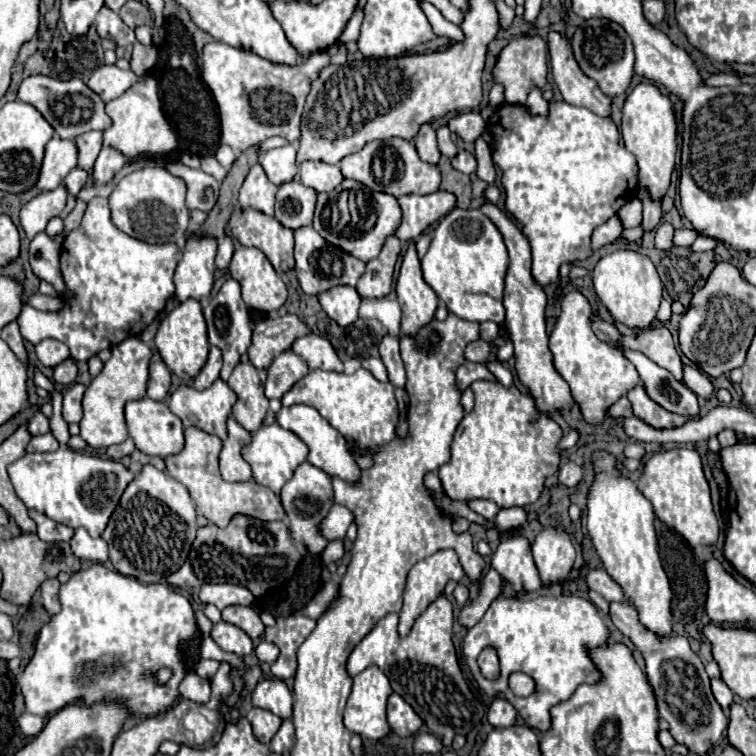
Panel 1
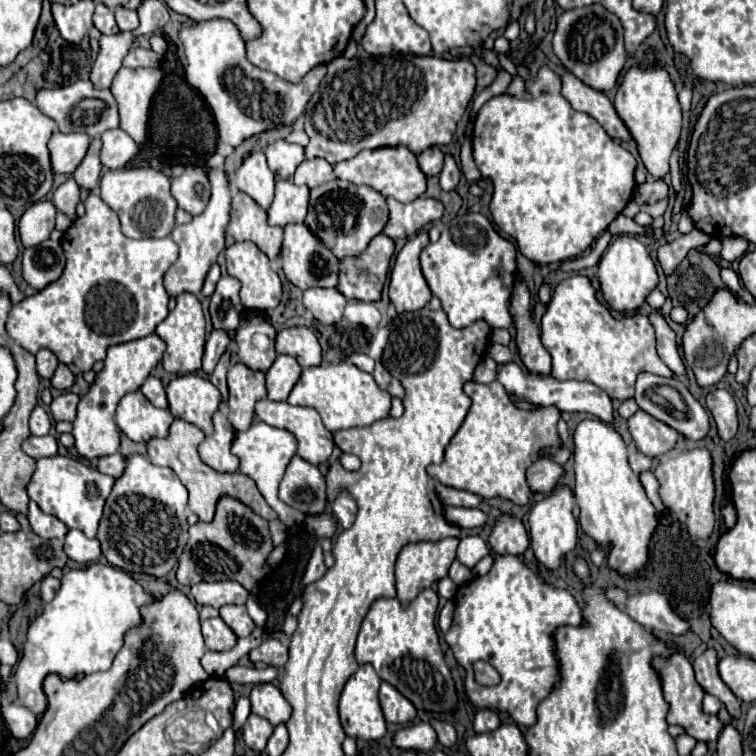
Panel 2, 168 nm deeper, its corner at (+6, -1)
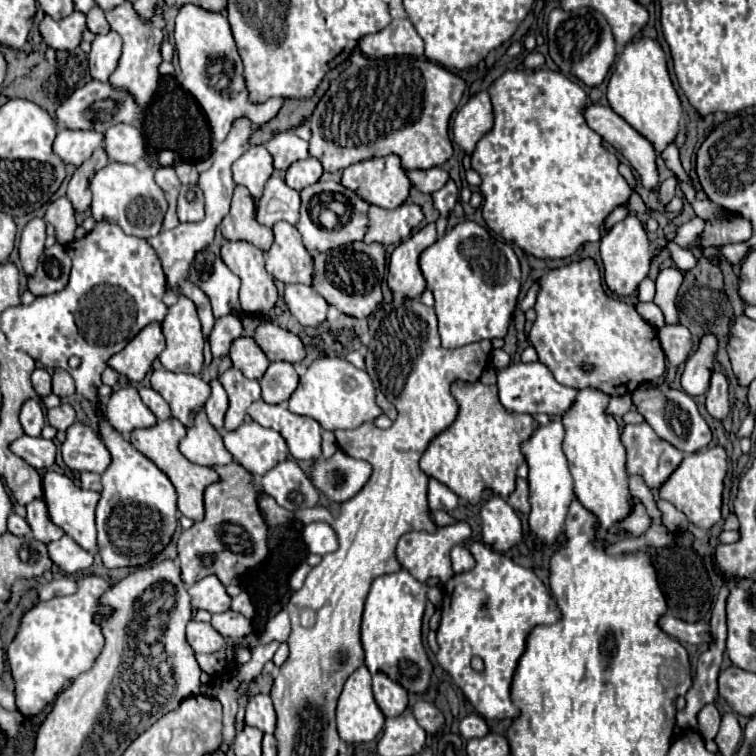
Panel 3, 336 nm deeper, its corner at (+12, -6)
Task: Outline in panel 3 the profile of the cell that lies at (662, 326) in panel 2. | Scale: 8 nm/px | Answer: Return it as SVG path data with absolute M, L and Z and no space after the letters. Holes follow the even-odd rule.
M638 303L636 309L644 317L644 321L648 321L650 325L656 325L656 329L664 327L664 315L656 303Z

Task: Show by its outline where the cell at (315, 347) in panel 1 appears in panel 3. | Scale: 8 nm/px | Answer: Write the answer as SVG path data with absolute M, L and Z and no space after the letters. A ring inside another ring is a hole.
M262 321L254 331L256 345L266 353L270 361L296 363L304 357L304 345L298 335L278 327L272 321Z

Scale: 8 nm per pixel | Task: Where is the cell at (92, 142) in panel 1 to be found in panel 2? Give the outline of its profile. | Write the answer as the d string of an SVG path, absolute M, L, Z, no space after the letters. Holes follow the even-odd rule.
M92 138L90 148L88 148L82 164L74 170L74 180L78 182L78 186L84 186L84 188L92 190L98 184L100 172L102 172L102 164L98 160L100 148L102 148L102 140L100 138Z

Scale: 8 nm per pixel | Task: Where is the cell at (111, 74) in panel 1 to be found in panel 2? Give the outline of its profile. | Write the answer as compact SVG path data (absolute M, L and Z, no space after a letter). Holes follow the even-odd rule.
M120 32L100 38L100 54L96 56L90 72L90 82L94 84L94 88L108 90L112 86L112 80L122 66L122 58L126 56L136 34L138 32Z

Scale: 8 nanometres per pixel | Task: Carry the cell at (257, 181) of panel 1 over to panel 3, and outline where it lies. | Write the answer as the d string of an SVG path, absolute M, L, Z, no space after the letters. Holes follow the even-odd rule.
M252 145L232 167L234 181L238 185L244 185L250 195L258 201L260 193L264 191L264 183L274 171L272 155L264 145Z

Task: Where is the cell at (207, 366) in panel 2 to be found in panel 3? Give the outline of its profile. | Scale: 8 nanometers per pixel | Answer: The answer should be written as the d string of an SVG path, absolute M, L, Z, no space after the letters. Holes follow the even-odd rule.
M224 315L216 321L212 333L210 333L210 349L214 357L222 357L230 351L230 345L234 339L242 335L242 321L236 315Z

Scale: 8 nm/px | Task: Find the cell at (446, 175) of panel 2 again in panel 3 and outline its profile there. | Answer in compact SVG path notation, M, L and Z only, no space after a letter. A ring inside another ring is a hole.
M450 179L450 181L444 185L444 189L432 193L432 199L434 199L434 207L436 207L438 213L440 213L440 219L436 221L436 227L438 227L438 235L442 237L444 231L446 231L446 225L448 225L448 217L452 215L454 205L456 205L456 201L458 201L458 187L456 187L456 183Z

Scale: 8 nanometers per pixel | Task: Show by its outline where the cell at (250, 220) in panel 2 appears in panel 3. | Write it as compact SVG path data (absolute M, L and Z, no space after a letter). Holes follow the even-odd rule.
M242 185L234 189L232 205L230 205L228 215L220 223L220 231L224 239L230 239L230 241L242 239L256 245L262 251L268 251L272 245L272 229L256 221L254 199L248 193L248 189Z

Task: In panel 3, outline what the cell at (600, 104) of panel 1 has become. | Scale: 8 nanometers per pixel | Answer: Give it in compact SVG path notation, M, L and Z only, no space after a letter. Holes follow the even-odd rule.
M594 103L594 105L588 105L586 107L586 111L584 111L584 117L586 117L586 121L588 121L588 125L600 135L600 137L604 137L614 149L618 149L628 161L630 161L630 165L638 171L638 175L640 175L640 179L642 179L642 185L646 187L646 189L650 189L650 191L656 191L658 189L658 165L656 165L656 159L658 159L658 153L656 153L656 149L654 149L654 145L646 139L646 137L642 137L632 125L628 125L620 115L616 115L610 107L606 107L606 105L598 105L598 103Z

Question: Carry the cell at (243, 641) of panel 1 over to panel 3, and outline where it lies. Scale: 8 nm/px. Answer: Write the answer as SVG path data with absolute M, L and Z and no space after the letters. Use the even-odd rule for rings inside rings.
M192 619L186 627L186 637L194 653L216 653L224 647L224 637L210 623L198 623Z

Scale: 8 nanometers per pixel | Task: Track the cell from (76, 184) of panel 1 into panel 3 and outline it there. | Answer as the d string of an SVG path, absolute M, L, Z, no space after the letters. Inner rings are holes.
M60 197L50 203L44 221L56 229L56 241L60 245L68 245L74 241L74 231L78 225L74 219L74 209L66 197Z

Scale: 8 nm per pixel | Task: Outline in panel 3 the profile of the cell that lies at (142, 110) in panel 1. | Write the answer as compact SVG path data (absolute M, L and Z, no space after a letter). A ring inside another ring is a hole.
M126 1L124 5L112 9L106 13L108 17L108 23L110 27L122 37L124 41L124 47L122 47L122 57L120 57L120 63L116 67L116 71L110 75L110 83L120 87L120 89L128 89L136 101L140 105L146 105L150 101L150 97L154 95L156 87L158 87L158 79L160 79L160 73L158 73L158 67L162 63L162 55L160 55L160 43L164 39L162 35L162 29L166 25L164 21L164 15L162 15L162 9L156 5L156 15L146 21L146 19L140 19L138 13L134 11L132 3Z

